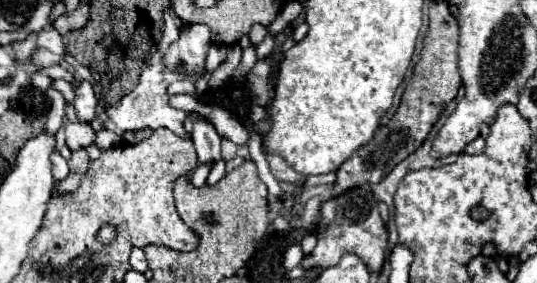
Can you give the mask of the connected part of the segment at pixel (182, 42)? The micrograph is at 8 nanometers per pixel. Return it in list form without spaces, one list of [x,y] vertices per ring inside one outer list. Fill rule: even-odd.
[[[188,23],[182,27],[180,37],[168,47],[162,65],[184,75],[202,75],[210,45],[210,29],[202,23]]]

